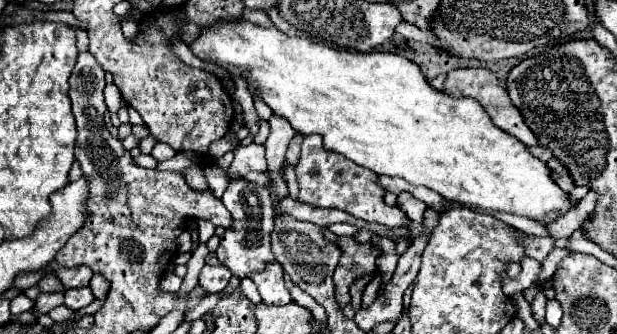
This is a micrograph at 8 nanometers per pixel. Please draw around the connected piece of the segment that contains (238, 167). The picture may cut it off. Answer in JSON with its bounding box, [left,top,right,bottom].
[228,143,268,175]

